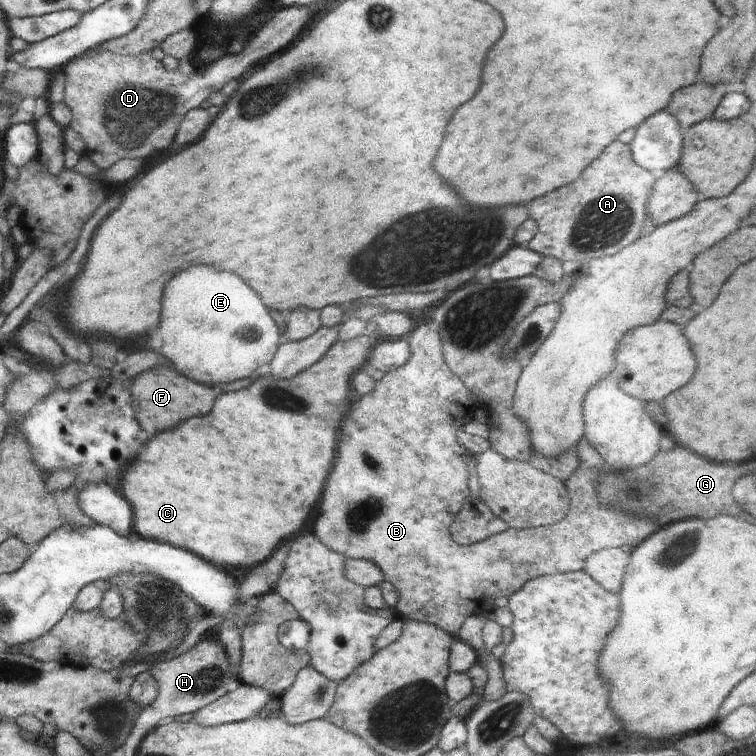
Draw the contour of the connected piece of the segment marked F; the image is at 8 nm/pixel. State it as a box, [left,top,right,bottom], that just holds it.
[129,366,216,437]

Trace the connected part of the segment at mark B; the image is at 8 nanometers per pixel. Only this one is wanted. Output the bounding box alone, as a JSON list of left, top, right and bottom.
[314,322,654,634]

